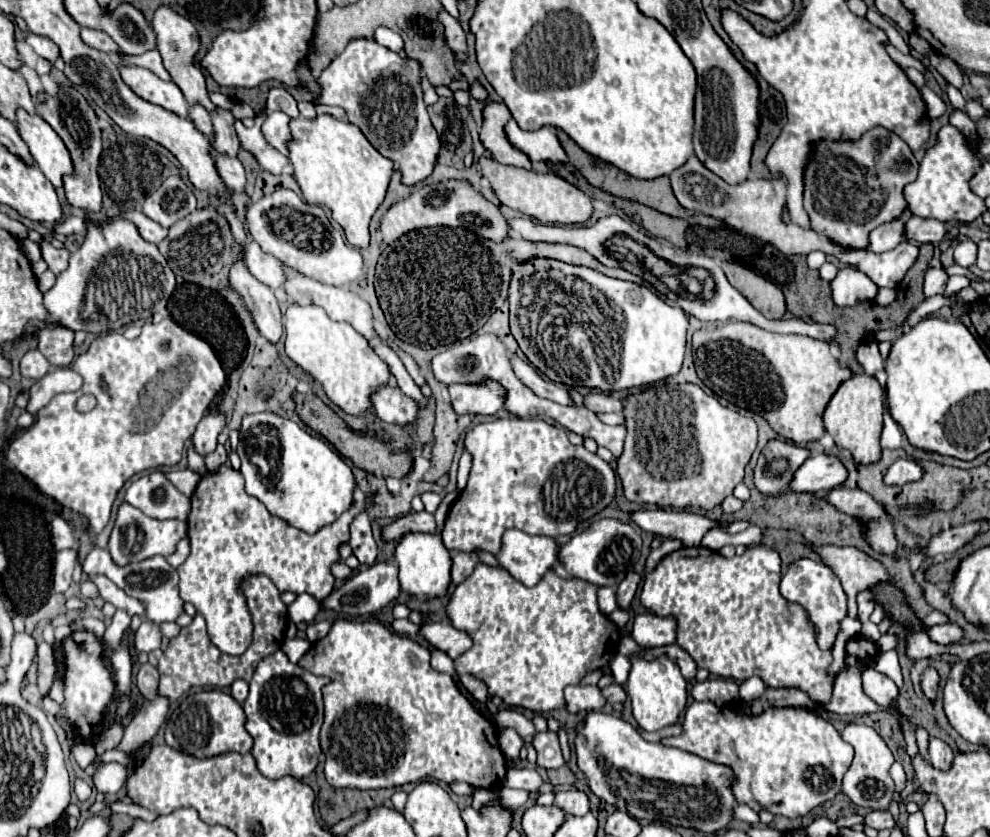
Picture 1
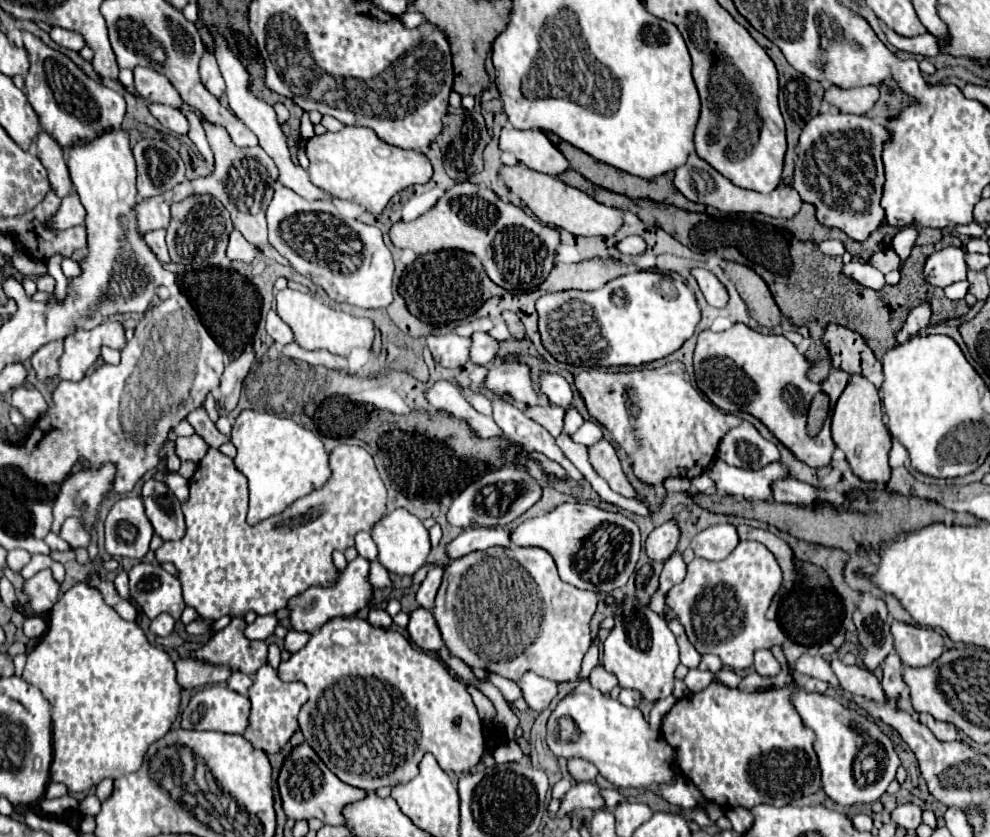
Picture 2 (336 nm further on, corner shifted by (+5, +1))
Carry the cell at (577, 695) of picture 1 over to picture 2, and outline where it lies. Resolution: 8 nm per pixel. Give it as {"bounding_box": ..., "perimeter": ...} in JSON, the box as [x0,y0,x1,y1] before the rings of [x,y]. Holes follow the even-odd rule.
{"bounding_box":[518,673,556,713],"perimeter":[[[524,673],[518,681],[518,687],[522,689],[522,697],[526,699],[528,707],[532,707],[538,713],[546,709],[556,697],[556,683],[536,673]]]}

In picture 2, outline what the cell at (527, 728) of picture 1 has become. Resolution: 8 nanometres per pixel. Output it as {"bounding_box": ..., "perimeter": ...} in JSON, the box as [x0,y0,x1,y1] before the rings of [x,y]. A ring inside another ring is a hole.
{"bounding_box":[546,679,678,787],"perimeter":[[[588,679],[574,687],[556,705],[554,715],[558,715],[558,719],[552,719],[550,715],[546,741],[556,757],[588,759],[598,767],[600,775],[604,775],[618,787],[652,787],[670,783],[672,777],[678,775],[674,749],[662,739],[658,731],[650,729],[650,725],[642,717],[642,711],[638,707],[630,709],[609,695],[592,689]]]}

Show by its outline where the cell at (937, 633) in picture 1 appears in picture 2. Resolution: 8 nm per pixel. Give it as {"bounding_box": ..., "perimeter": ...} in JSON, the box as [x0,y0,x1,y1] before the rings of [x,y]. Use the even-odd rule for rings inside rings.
{"bounding_box":[882,653,906,701],"perimeter":[[[890,653],[888,659],[882,665],[884,671],[884,679],[882,679],[882,689],[886,693],[888,701],[898,701],[900,693],[906,689],[904,681],[902,681],[902,665],[900,665],[900,657],[896,653]]]}

